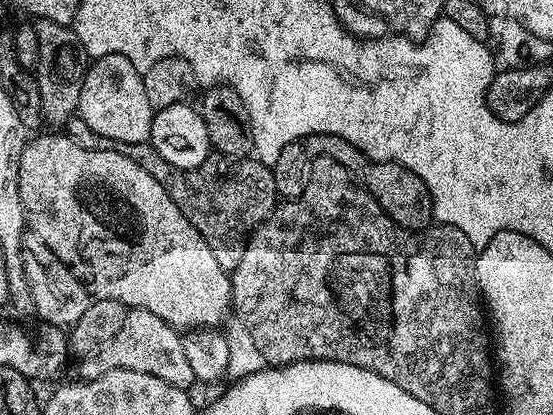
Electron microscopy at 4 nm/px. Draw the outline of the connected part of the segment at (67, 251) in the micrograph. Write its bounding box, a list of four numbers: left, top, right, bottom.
[18,134,232,330]

